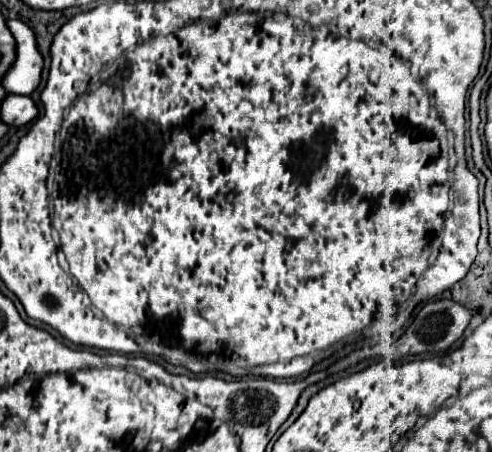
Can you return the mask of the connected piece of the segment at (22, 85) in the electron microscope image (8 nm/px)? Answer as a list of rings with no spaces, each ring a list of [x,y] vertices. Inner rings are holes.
[[[7,19],[9,31],[15,35],[15,63],[3,77],[3,89],[15,95],[31,95],[39,85],[43,71],[43,57],[37,51],[33,31],[19,19]]]

